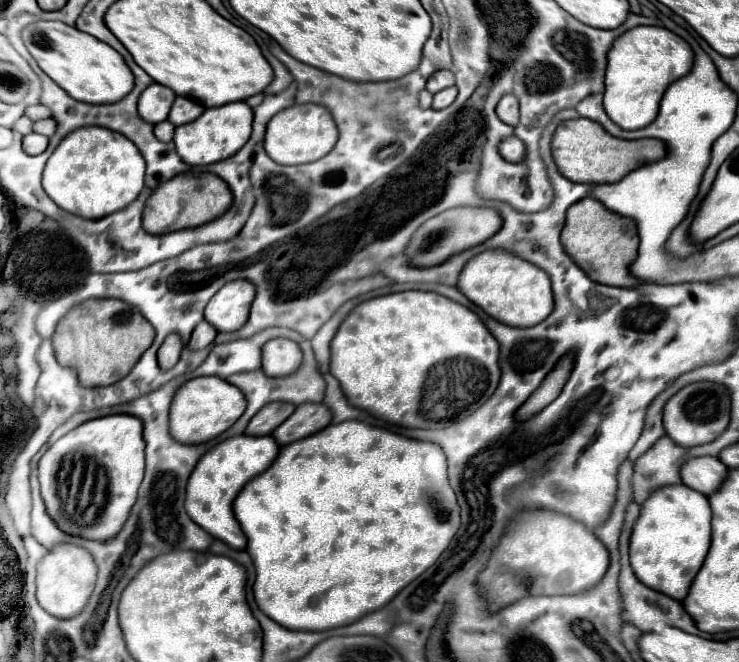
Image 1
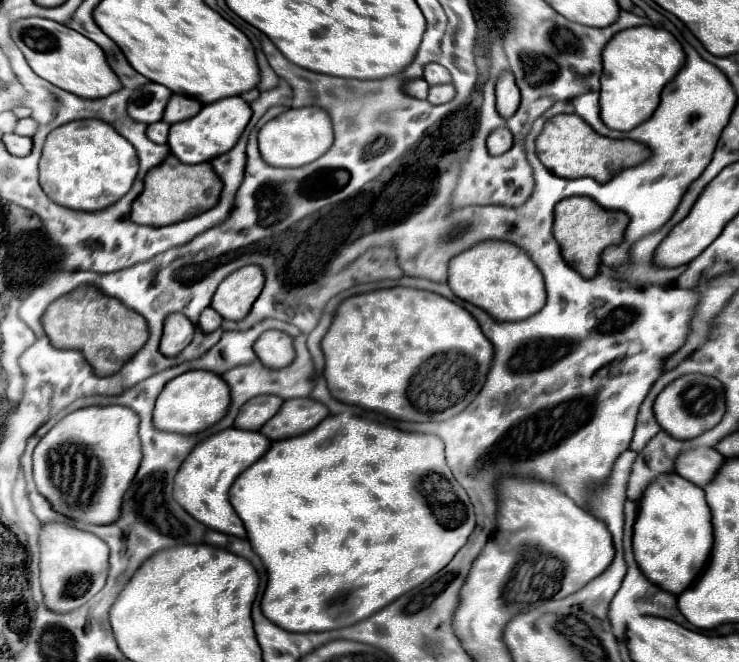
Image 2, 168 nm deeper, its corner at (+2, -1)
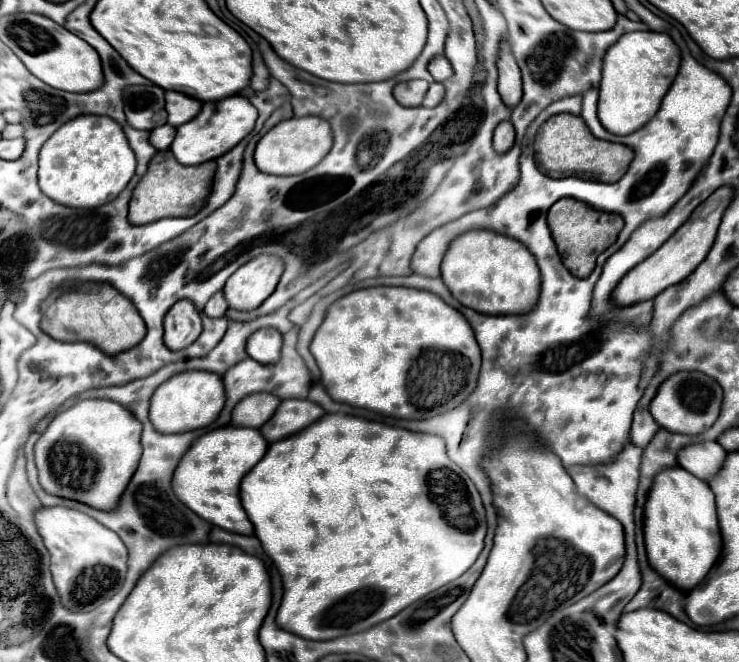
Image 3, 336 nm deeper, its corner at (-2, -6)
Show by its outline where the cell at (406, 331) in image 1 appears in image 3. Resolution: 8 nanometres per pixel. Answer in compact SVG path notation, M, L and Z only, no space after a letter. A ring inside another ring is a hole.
M369 287L343 295L329 305L309 351L321 371L323 387L335 401L397 419L429 419L455 409L473 393L481 367L481 349L465 317L439 295L411 287Z

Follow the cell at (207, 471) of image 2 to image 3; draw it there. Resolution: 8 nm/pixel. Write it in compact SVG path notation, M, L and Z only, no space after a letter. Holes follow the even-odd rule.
M219 427L197 437L183 453L173 473L173 493L201 519L215 527L221 527L239 535L253 535L253 523L249 521L239 499L239 483L243 475L261 461L267 449L267 441L259 429L245 427Z

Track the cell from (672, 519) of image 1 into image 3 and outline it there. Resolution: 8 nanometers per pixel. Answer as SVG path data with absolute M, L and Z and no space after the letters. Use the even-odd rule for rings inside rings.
M679 465L663 469L645 503L645 545L653 569L677 589L695 589L709 573L721 553L721 531L717 525L713 491L707 481L691 475Z

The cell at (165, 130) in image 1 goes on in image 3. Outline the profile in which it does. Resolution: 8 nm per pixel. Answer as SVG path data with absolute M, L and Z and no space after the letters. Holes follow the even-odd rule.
M161 125L161 127L151 131L149 141L157 151L165 151L165 149L171 147L173 137L175 137L175 127L173 125Z

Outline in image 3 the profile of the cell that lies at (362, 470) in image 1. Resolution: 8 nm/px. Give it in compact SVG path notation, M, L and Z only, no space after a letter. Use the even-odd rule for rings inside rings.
M325 413L313 425L301 429L293 437L285 437L269 445L265 457L243 477L241 481L241 501L249 519L255 525L255 535L259 537L267 555L275 561L281 577L283 577L283 601L277 613L277 623L281 629L289 629L289 633L297 633L299 637L313 641L337 639L343 635L365 631L385 619L391 619L411 603L423 599L427 593L437 591L439 587L461 577L469 567L477 561L479 553L485 545L487 521L485 507L481 503L481 495L475 489L473 481L465 475L465 471L455 465L445 451L445 441L439 435L431 433L415 433L399 427L391 427L379 421L367 421L363 417L345 415L345 413Z

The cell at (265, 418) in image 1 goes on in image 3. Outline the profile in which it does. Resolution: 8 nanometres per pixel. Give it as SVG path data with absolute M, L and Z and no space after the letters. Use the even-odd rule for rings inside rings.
M251 393L235 405L231 413L231 423L239 427L259 429L265 421L269 421L271 413L277 409L279 403L281 399L273 397L271 393Z

